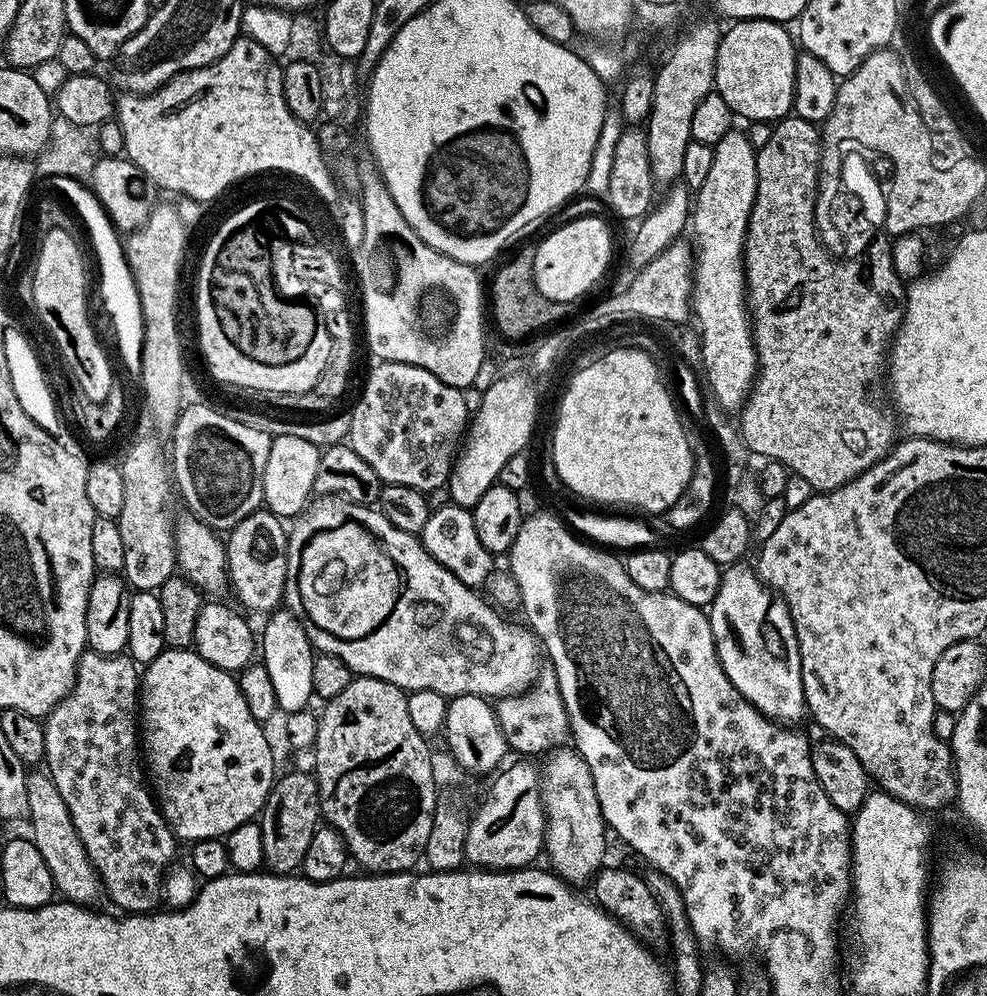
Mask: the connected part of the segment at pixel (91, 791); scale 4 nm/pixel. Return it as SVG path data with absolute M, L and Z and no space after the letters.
M86 650L80 656L80 661L76 663L76 680L72 683L72 689L66 694L66 698L62 698L58 702L58 706L54 706L54 710L48 713L43 721L44 733L46 734L46 750L44 751L43 763L48 764L48 767L46 767L47 776L52 780L54 786L58 788L58 792L62 794L63 801L66 802L70 818L73 819L74 830L77 831L78 838L81 839L81 844L85 847L90 862L96 868L97 875L100 876L103 891L121 908L121 913L124 914L148 914L161 903L161 888L165 873L168 872L170 865L176 860L174 858L176 856L176 847L178 847L176 835L168 827L166 818L160 812L159 803L154 799L153 793L146 783L146 772L141 767L142 760L138 755L138 693L141 687L142 680L138 675L138 664L128 654L107 656L106 654Z

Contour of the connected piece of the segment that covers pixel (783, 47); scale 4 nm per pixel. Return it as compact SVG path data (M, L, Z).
M737 20L731 26L725 27L720 37L714 91L726 100L733 114L745 116L748 122L783 120L793 111L796 97L798 48L793 33L791 36L783 23L770 20Z

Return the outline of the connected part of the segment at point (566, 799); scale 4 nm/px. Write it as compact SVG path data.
M565 746L555 749L548 757L548 763L542 766L541 791L545 812L545 853L550 860L549 867L556 875L570 886L587 885L603 867L606 852L606 825L598 794L594 790L594 778L590 774L590 766L576 751L575 747Z

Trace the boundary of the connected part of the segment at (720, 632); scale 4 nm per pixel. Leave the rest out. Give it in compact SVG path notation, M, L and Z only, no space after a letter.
M751 567L723 569L720 589L706 615L716 639L716 656L726 678L767 720L796 726L806 716L802 658L786 602Z

